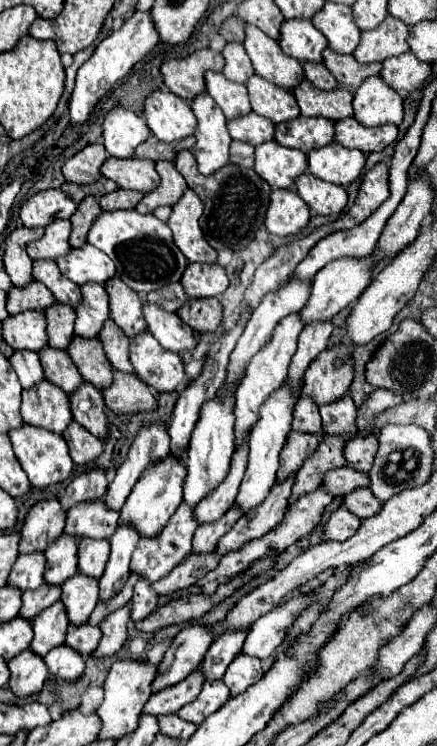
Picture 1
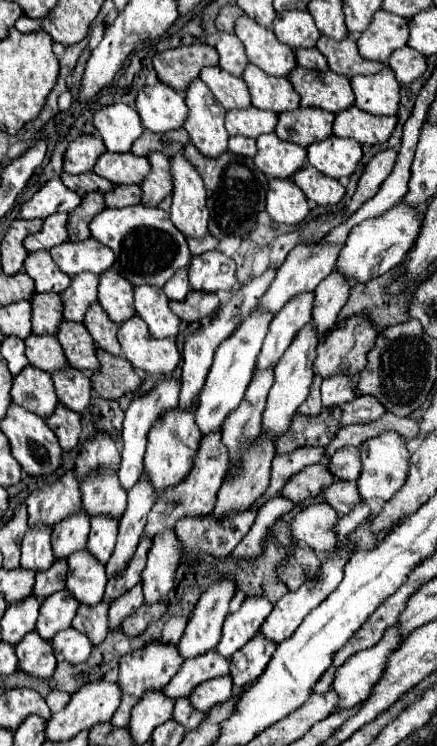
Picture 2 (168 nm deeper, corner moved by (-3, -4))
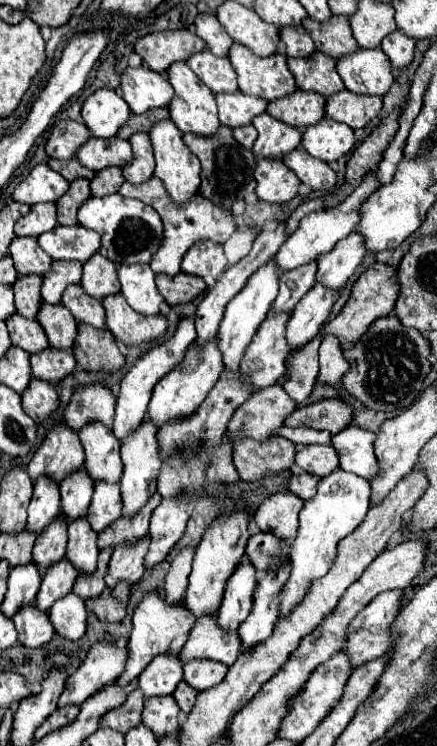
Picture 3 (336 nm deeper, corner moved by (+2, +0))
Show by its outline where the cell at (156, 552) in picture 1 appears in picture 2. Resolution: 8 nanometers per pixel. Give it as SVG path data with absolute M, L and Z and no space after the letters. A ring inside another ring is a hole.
M210 432L208 436L204 436L200 440L200 446L198 446L198 452L194 456L194 466L190 470L190 474L180 482L176 484L176 488L168 488L164 490L156 504L152 506L150 514L148 514L148 524L146 524L146 530L144 534L154 538L156 534L168 530L168 528L174 528L176 526L176 520L180 520L180 516L190 516L190 514L204 514L204 512L212 512L214 510L214 502L216 502L216 494L224 482L224 476L226 476L226 470L228 470L228 448L222 444L220 440L220 432Z

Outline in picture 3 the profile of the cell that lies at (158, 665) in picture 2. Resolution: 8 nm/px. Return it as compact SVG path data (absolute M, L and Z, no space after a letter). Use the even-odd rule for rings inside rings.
M159 592L147 594L141 600L141 604L135 608L135 614L133 614L133 632L131 632L129 642L127 642L127 656L129 658L127 658L125 672L119 676L117 684L119 686L127 686L131 680L135 680L143 672L143 668L147 668L147 664L155 656L161 656L161 654L179 654L183 644L187 642L187 636L189 636L189 630L193 628L193 624L195 624L195 618L185 610L183 604L169 606Z

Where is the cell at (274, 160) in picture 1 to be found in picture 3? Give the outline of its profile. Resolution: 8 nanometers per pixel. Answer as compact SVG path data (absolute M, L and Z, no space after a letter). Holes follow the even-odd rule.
M267 112L257 116L253 120L253 126L259 132L259 138L253 144L253 152L259 158L269 160L281 160L285 154L293 152L301 144L301 130L287 126L275 118L271 118Z

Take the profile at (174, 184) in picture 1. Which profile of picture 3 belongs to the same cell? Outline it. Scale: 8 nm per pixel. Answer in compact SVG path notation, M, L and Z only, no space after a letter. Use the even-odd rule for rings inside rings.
M143 132L133 134L129 142L133 146L135 158L131 164L123 168L123 176L131 184L143 184L153 176L153 170L155 170L155 156L153 156L149 134L143 134Z

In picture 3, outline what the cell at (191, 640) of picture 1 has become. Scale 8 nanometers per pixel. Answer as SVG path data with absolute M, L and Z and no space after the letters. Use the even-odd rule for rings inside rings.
M235 512L235 514L227 514L223 518L217 518L205 530L201 544L195 550L193 572L189 576L189 588L187 588L187 596L185 596L185 608L195 618L215 616L219 612L219 604L223 600L227 580L231 578L231 572L235 572L237 564L241 562L241 556L245 554L245 544L249 540L247 524L249 524L249 516L243 512Z

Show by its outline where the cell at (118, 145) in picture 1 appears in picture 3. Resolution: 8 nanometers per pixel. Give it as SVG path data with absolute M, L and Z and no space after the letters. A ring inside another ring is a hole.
M103 88L85 100L81 116L91 130L91 136L107 140L113 138L119 128L129 120L131 110L115 90Z

